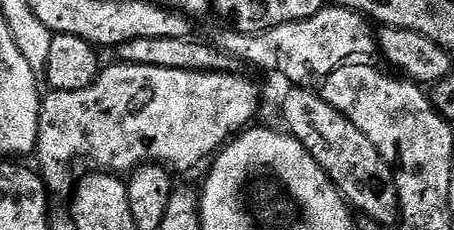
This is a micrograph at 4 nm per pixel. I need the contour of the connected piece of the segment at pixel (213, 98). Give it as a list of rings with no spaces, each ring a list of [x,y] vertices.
[[[117,64],[109,68],[101,69],[96,78],[86,88],[78,88],[77,90],[52,90],[43,95],[40,104],[40,131],[38,132],[38,140],[36,141],[35,157],[40,157],[39,173],[42,175],[45,186],[53,195],[67,195],[73,189],[74,177],[72,178],[72,165],[79,158],[85,158],[88,162],[93,162],[93,167],[99,168],[104,172],[131,172],[138,166],[145,164],[159,164],[176,170],[192,170],[204,157],[215,155],[233,136],[239,135],[241,131],[249,125],[248,122],[256,114],[256,109],[260,106],[260,90],[241,74],[222,74],[218,71],[182,71],[174,68],[152,67]]]

